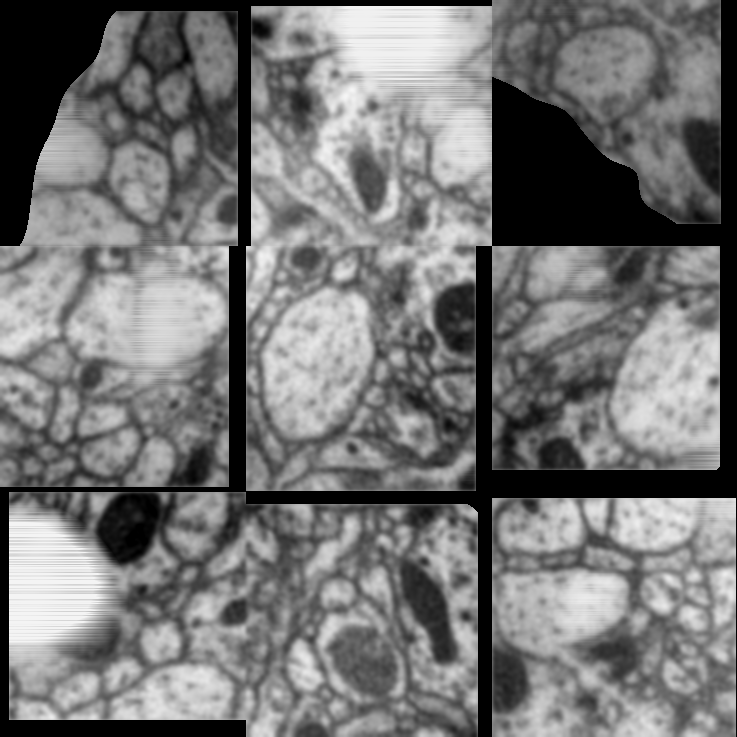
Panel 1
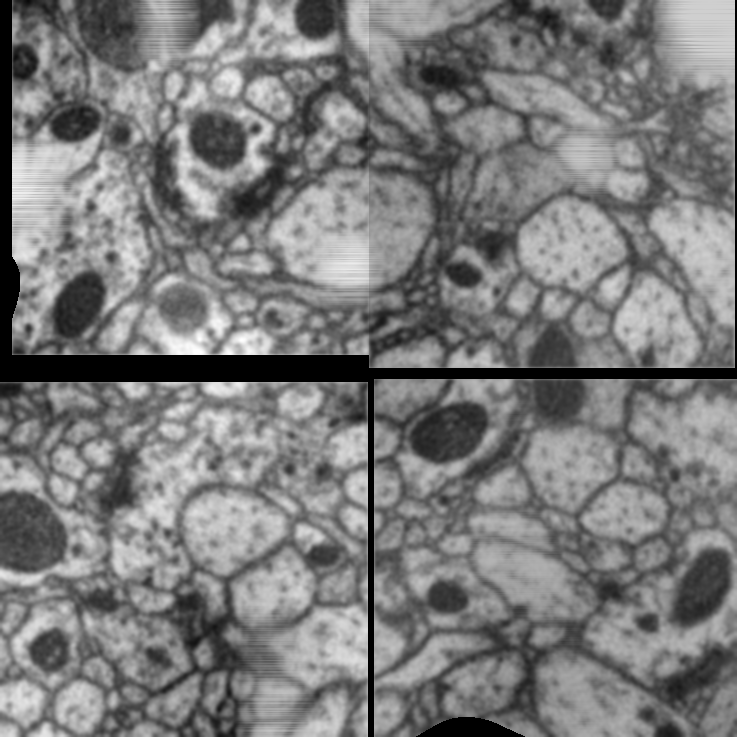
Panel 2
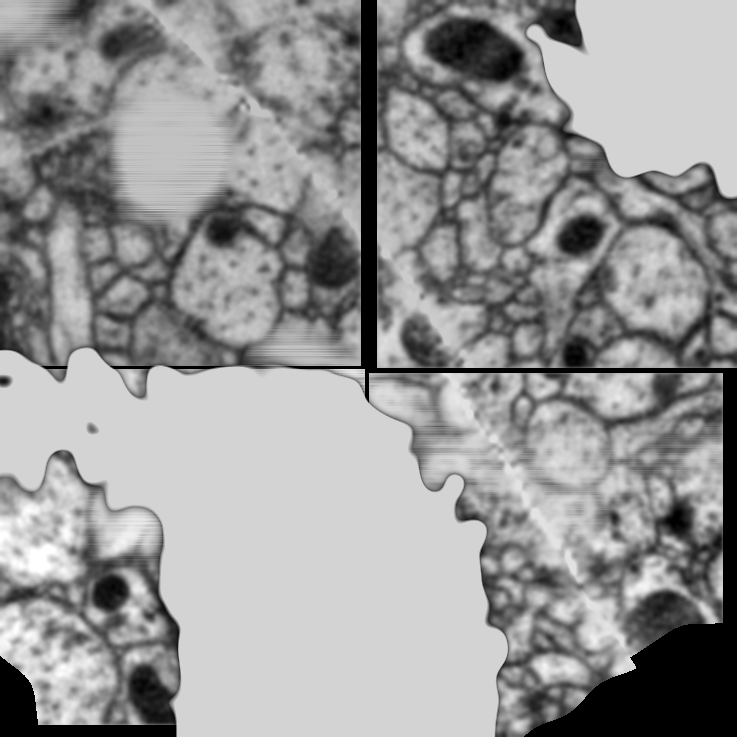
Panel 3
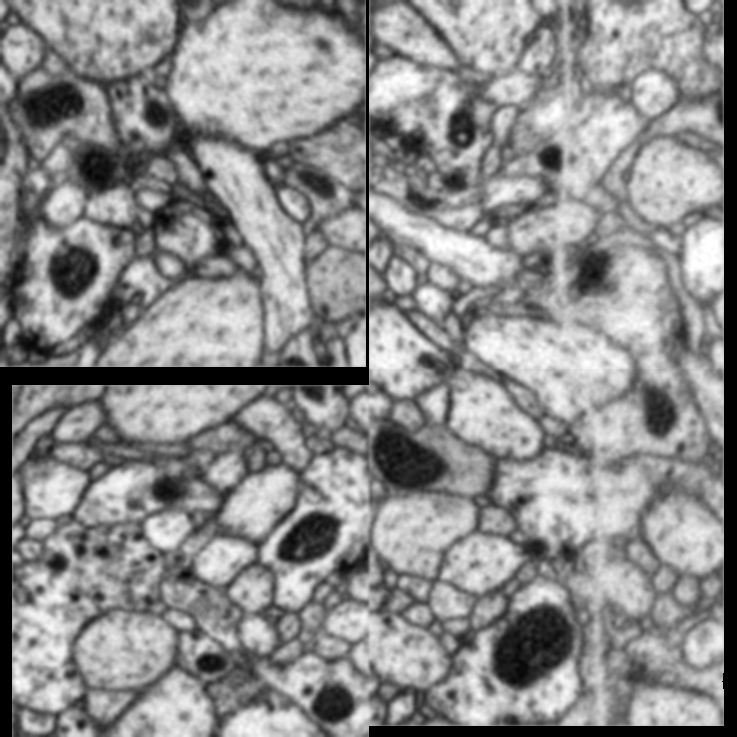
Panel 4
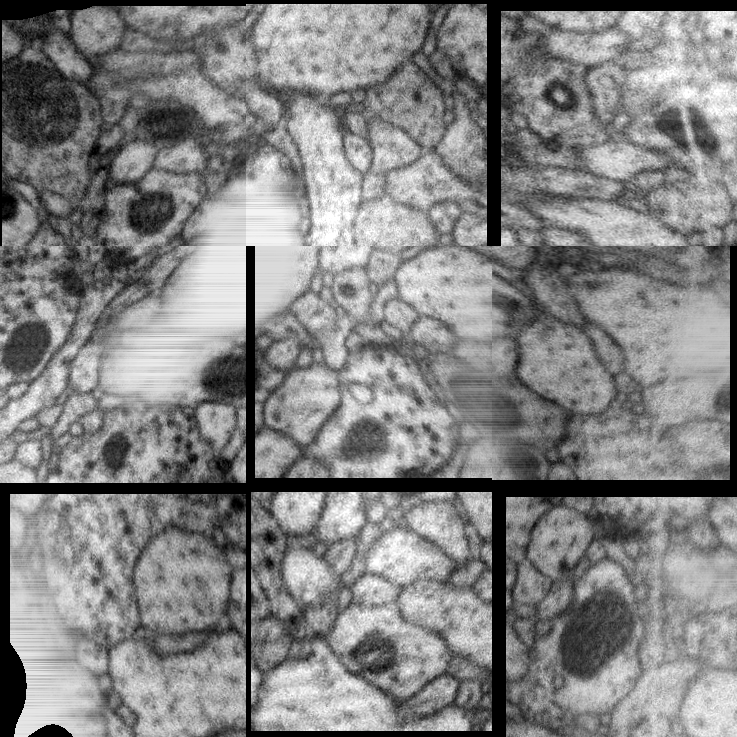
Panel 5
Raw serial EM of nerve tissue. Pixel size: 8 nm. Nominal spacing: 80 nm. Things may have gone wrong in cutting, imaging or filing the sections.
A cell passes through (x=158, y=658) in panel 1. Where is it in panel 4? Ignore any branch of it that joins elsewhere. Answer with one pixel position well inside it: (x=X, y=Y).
(x=366, y=411)

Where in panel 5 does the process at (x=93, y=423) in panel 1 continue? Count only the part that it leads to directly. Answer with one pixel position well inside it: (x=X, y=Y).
(x=308, y=580)

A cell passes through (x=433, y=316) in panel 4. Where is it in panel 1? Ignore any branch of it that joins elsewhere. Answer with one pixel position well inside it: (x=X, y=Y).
(x=660, y=593)

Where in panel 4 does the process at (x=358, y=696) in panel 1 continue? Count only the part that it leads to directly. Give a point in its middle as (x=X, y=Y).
(x=53, y=491)

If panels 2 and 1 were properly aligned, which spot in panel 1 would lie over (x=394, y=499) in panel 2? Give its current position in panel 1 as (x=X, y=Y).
(x=85, y=458)

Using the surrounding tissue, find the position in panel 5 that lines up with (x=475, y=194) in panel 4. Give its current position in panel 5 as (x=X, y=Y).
(x=593, y=155)

